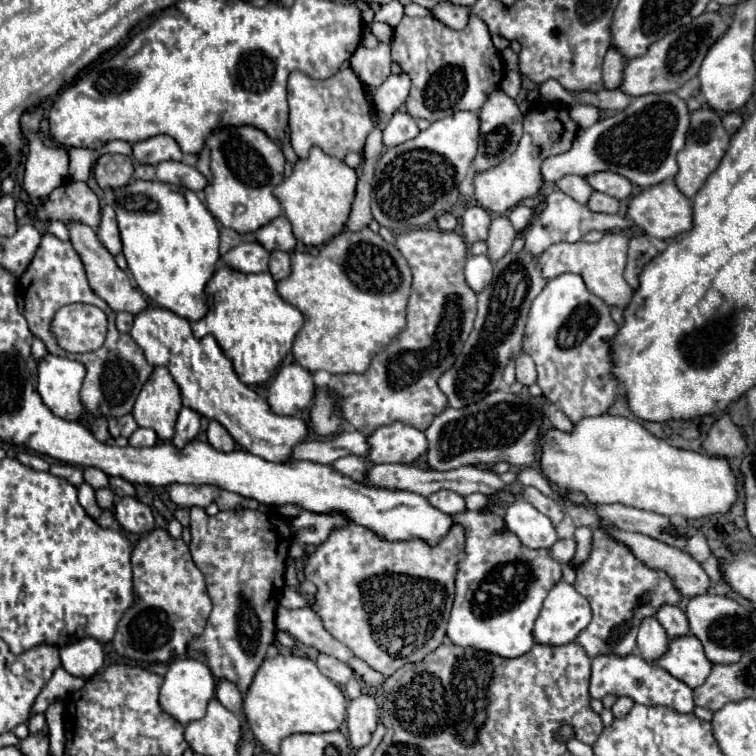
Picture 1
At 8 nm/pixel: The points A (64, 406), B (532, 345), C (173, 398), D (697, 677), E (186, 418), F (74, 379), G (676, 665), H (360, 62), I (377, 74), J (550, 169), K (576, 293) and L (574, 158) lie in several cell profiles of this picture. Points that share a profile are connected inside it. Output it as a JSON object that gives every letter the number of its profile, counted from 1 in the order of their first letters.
{"A":1,"B":2,"C":3,"D":4,"E":5,"F":1,"G":4,"H":6,"I":6,"J":7,"K":2,"L":7}

